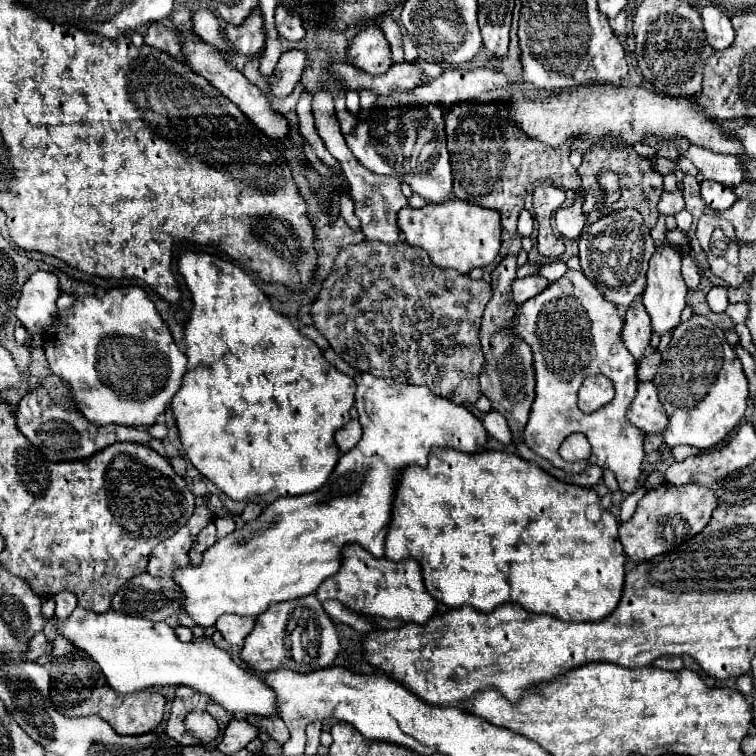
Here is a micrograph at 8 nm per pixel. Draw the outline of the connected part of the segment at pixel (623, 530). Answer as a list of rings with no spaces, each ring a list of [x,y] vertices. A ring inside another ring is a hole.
[[[663,483],[657,489],[647,491],[643,499],[637,503],[633,517],[627,523],[619,525],[619,541],[623,545],[625,555],[631,561],[641,563],[641,561],[649,561],[655,555],[671,551],[675,545],[681,545],[683,541],[701,533],[701,529],[707,527],[717,505],[719,501],[715,493],[711,493],[711,489],[697,483],[689,483],[681,487]]]

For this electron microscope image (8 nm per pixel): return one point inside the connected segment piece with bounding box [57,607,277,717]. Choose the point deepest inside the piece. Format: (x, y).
(134, 653)

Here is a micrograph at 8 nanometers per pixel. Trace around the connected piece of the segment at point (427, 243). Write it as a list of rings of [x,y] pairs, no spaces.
[[[461,199],[425,205],[421,209],[403,207],[399,211],[399,229],[403,231],[407,243],[425,249],[437,267],[457,269],[459,273],[469,273],[473,267],[487,267],[501,247],[499,211],[483,209]]]

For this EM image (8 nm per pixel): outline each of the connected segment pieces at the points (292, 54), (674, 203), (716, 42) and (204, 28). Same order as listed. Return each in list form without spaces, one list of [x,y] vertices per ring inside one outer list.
[[[285,51],[279,57],[279,63],[273,71],[273,77],[269,79],[269,87],[271,87],[271,93],[275,97],[287,97],[293,93],[295,85],[301,79],[305,59],[307,59],[307,55],[303,51]]]
[[[677,189],[677,191],[663,191],[657,209],[659,209],[659,213],[663,213],[663,215],[675,215],[675,213],[683,211],[683,209],[685,209],[685,201],[683,201],[681,191],[679,191],[679,189]]]
[[[709,5],[709,7],[703,7],[701,15],[703,15],[707,41],[711,43],[711,47],[727,49],[735,39],[735,31],[731,27],[731,19],[727,17],[727,13],[723,13],[723,9],[717,5]]]
[[[200,8],[193,16],[195,32],[208,43],[220,50],[227,50],[228,45],[220,28],[217,17],[207,8]]]

